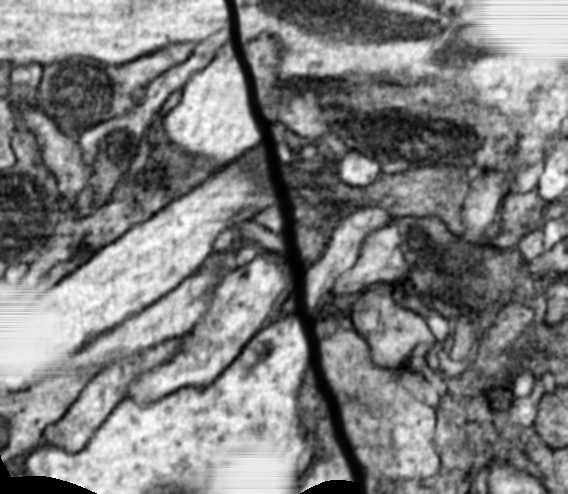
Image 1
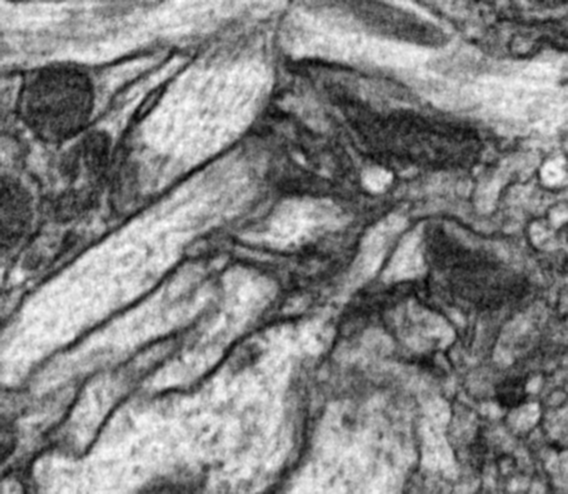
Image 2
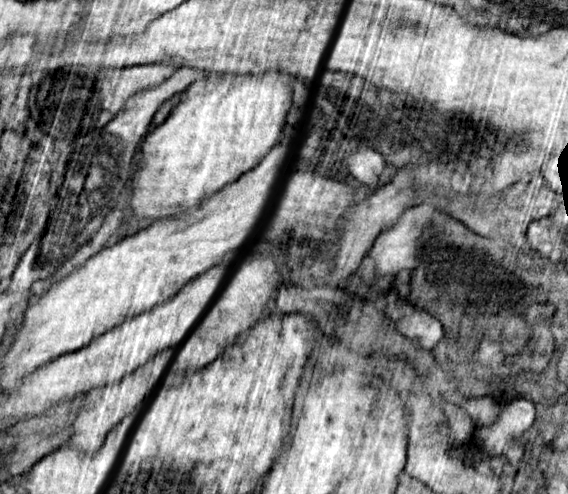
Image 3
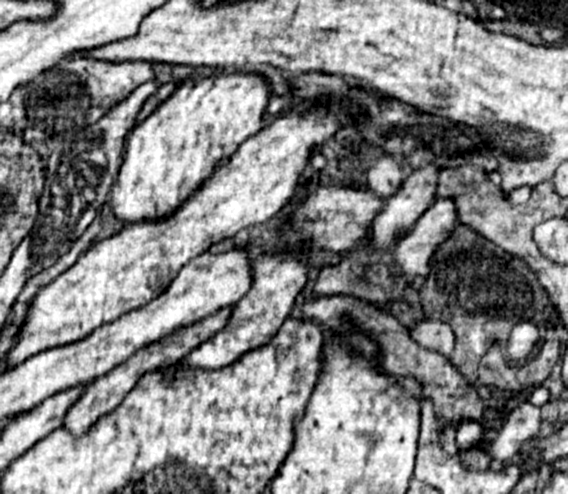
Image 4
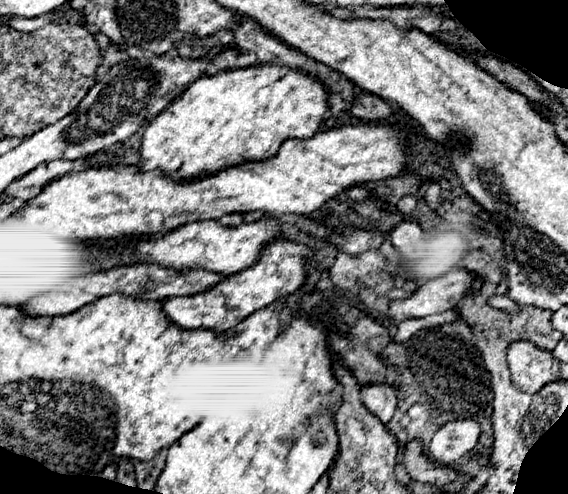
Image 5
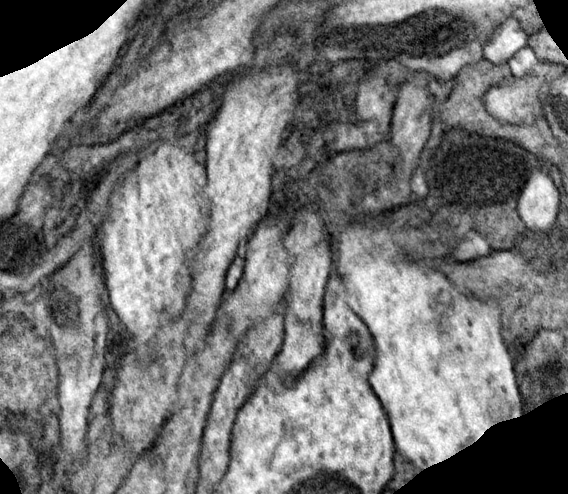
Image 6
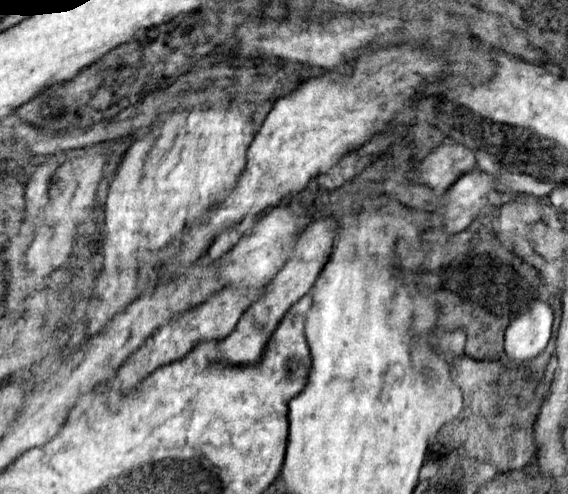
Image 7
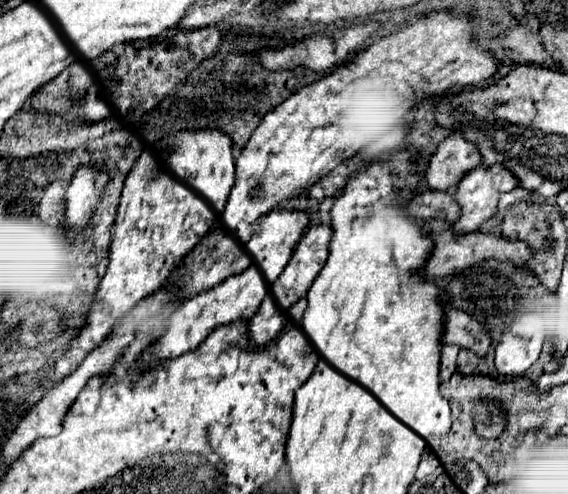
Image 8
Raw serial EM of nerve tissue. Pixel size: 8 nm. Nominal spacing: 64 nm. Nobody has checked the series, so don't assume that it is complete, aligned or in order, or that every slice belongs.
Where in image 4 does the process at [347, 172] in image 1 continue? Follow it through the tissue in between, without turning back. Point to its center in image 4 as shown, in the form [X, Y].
[385, 178]

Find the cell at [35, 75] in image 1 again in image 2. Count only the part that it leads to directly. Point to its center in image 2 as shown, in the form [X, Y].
[5, 93]

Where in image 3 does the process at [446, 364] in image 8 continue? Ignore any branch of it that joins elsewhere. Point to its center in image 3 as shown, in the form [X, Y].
[423, 329]

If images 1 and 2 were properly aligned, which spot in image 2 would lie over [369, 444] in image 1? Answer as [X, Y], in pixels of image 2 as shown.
[393, 433]

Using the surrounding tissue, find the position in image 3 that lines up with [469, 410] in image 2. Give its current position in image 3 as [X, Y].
[458, 409]

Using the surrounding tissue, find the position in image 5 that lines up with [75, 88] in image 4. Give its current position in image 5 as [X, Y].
[170, 11]

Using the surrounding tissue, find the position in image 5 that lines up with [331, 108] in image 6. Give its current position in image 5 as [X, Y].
[427, 214]

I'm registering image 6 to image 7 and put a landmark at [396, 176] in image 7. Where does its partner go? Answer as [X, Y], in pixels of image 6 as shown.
[341, 127]

